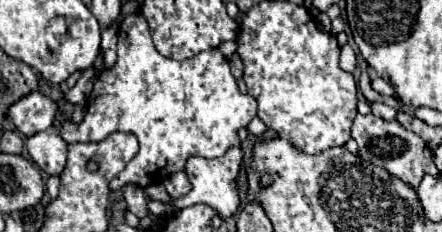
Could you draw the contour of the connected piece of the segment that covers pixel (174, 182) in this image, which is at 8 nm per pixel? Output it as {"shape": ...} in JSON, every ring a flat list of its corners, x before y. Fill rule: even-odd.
{"shape":[[177,172,173,176,169,176,165,182,165,190,171,198,179,198,179,196,185,196,189,190,191,190,191,182,187,178,185,172]]}

